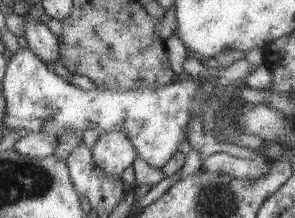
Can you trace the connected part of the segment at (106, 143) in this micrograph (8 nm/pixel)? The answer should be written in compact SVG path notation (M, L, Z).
M117 131L99 133L90 153L95 166L114 177L120 177L137 156L132 144Z

